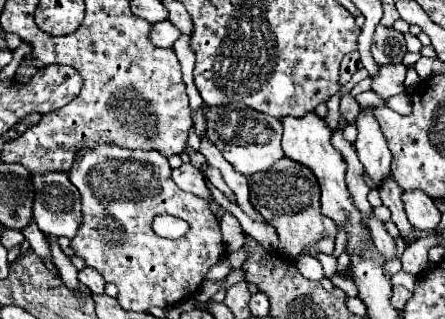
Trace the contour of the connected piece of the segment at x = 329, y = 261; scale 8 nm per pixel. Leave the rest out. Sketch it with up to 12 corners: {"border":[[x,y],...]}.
{"border":[[318,254],[325,276],[335,276],[337,259],[332,255]]}

